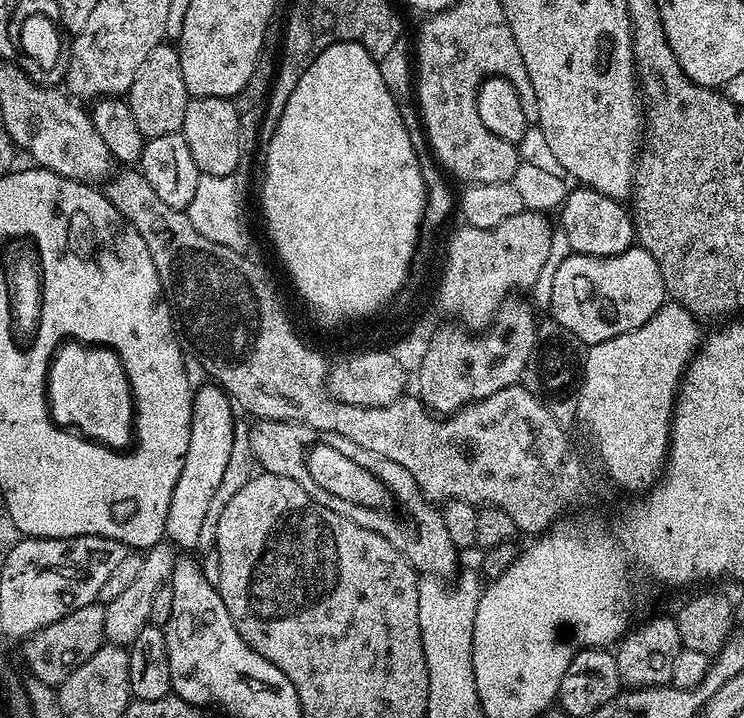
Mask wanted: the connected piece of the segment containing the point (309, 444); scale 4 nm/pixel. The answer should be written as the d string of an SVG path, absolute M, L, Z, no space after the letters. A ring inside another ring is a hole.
M260 420L253 424L256 425L248 436L248 444L263 471L298 482L298 486L302 486L302 490L306 490L306 494L310 494L310 498L314 498L322 506L350 518L366 530L374 530L382 538L386 538L390 546L399 550L412 563L417 573L435 574L444 578L447 577L447 572L457 571L457 546L450 540L441 513L420 493L418 482L414 482L410 470L370 450L362 450L362 446L350 442L350 438L314 430L305 424L295 424L293 420Z

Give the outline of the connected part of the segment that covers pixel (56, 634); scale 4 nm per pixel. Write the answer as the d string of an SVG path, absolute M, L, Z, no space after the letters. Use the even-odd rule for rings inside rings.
M97 602L87 604L74 614L66 614L66 618L58 618L58 622L50 622L50 626L39 628L33 636L23 641L24 660L28 668L44 684L59 686L82 662L92 657L104 639L105 605Z

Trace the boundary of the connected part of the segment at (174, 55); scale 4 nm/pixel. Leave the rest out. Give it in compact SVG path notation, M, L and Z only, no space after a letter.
M161 42L154 46L154 50L150 50L150 54L146 54L146 62L142 62L138 78L134 78L130 90L126 93L130 114L134 114L134 122L138 122L138 130L142 130L146 138L174 134L184 127L186 106L190 97L186 90L186 81L182 78L179 51L170 45L172 44Z

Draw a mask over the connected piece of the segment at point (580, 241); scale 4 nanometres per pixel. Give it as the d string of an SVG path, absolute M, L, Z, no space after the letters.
M573 187L558 215L559 227L566 234L566 238L570 238L570 246L577 256L613 256L633 247L634 229L629 209L621 201L612 200L592 188Z

